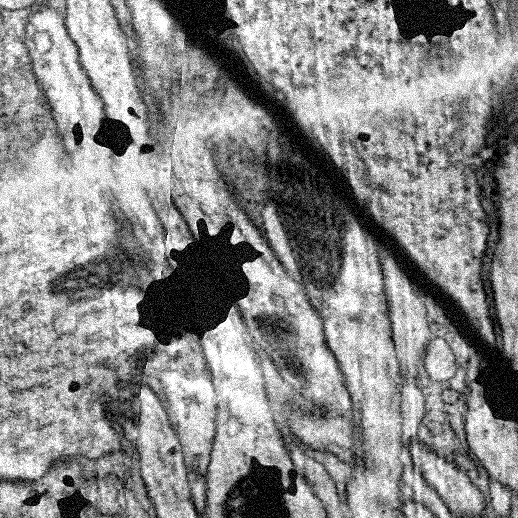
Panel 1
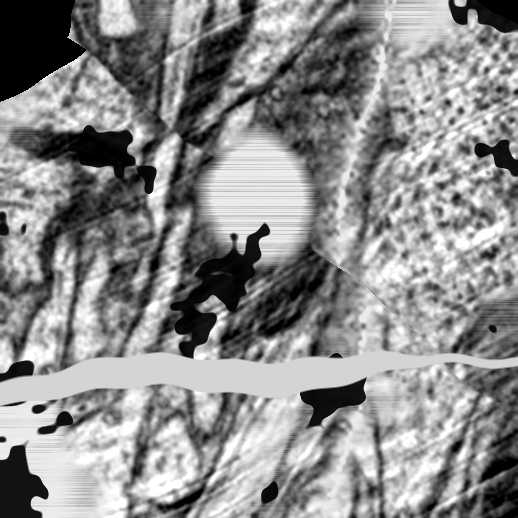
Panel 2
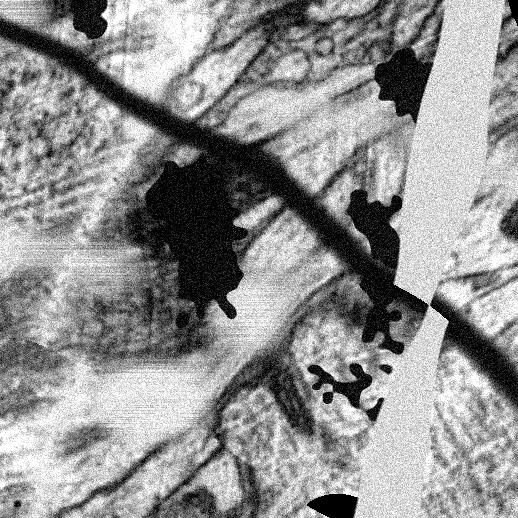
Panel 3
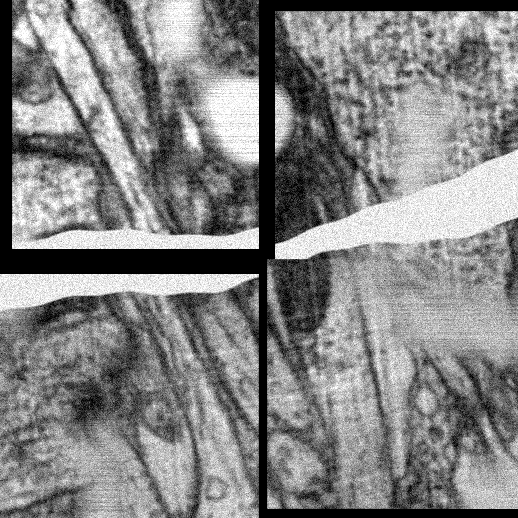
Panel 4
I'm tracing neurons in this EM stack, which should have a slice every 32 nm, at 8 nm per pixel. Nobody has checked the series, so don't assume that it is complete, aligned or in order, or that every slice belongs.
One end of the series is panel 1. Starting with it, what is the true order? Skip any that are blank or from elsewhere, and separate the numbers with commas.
1, 3, 4, 2

